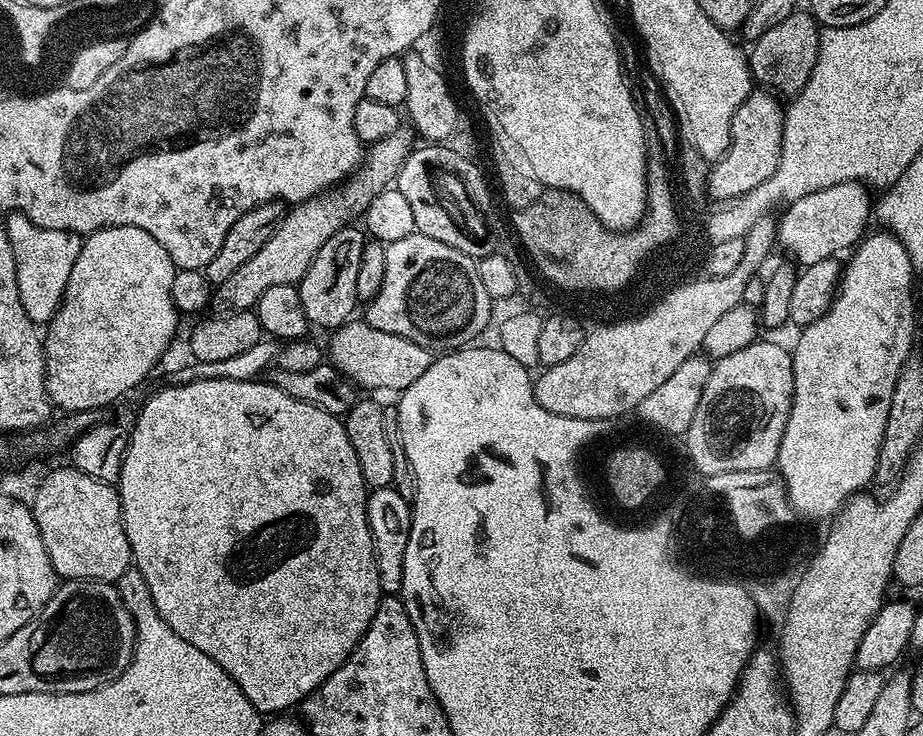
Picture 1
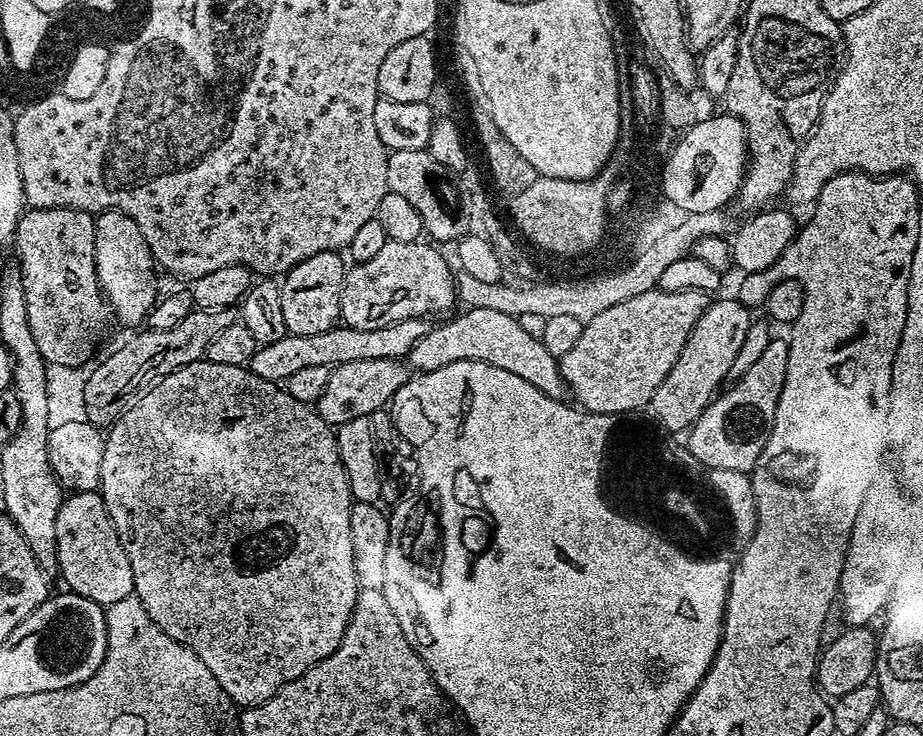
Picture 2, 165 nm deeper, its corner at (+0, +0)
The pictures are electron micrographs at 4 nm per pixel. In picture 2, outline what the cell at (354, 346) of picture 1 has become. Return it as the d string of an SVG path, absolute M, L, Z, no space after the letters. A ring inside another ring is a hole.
M470 308L461 313L461 316L438 328L431 327L414 346L410 364L417 373L442 370L442 366L450 366L450 362L486 362L490 366L498 366L498 370L510 370L510 374L530 382L530 386L538 386L538 390L550 398L569 399L568 383L560 373L559 359L550 354L538 338L533 338L517 317L481 308Z

